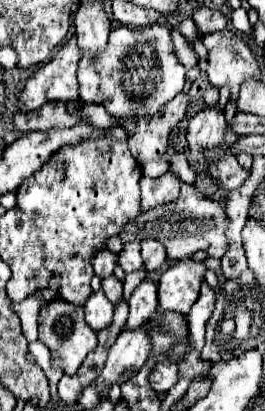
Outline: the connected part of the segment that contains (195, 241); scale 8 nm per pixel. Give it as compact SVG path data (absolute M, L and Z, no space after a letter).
M182 182L182 192L176 202L162 204L148 212L140 212L134 220L130 220L124 226L120 238L122 242L134 240L136 236L160 240L166 246L170 260L182 260L196 252L206 252L212 258L222 258L230 246L224 232L226 232L226 208L214 198L208 198L202 192L198 192L196 186Z

